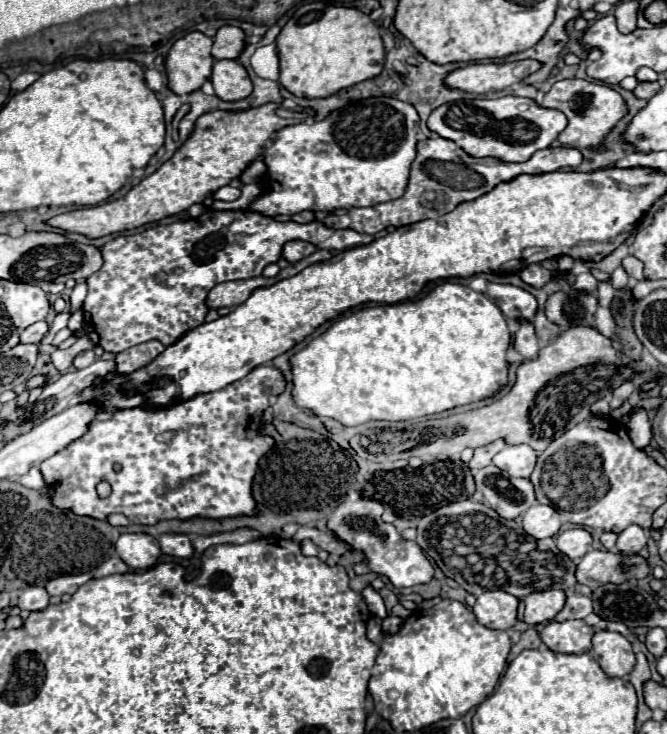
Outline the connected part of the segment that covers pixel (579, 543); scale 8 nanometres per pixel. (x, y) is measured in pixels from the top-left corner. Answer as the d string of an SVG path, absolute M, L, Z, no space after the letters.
M583 528L563 530L555 538L555 542L557 542L559 552L563 552L573 562L579 562L591 550L591 534Z

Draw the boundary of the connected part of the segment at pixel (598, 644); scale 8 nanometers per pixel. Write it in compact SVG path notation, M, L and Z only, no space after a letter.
M595 632L593 648L589 650L593 658L599 662L601 670L609 678L623 678L635 666L635 654L631 650L631 642L619 632Z

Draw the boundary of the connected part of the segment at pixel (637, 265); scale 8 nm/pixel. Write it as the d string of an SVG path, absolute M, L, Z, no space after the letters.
M627 256L627 258L623 260L623 268L625 268L625 272L627 272L631 278L635 278L635 280L645 280L645 276L643 276L643 262L637 260L635 256Z

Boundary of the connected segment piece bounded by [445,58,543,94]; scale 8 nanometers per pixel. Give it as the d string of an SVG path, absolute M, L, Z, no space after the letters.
M517 60L517 62L489 62L489 64L469 64L449 74L445 82L451 88L465 92L485 94L487 90L503 90L513 82L521 82L527 74L533 74L543 64L537 60Z

